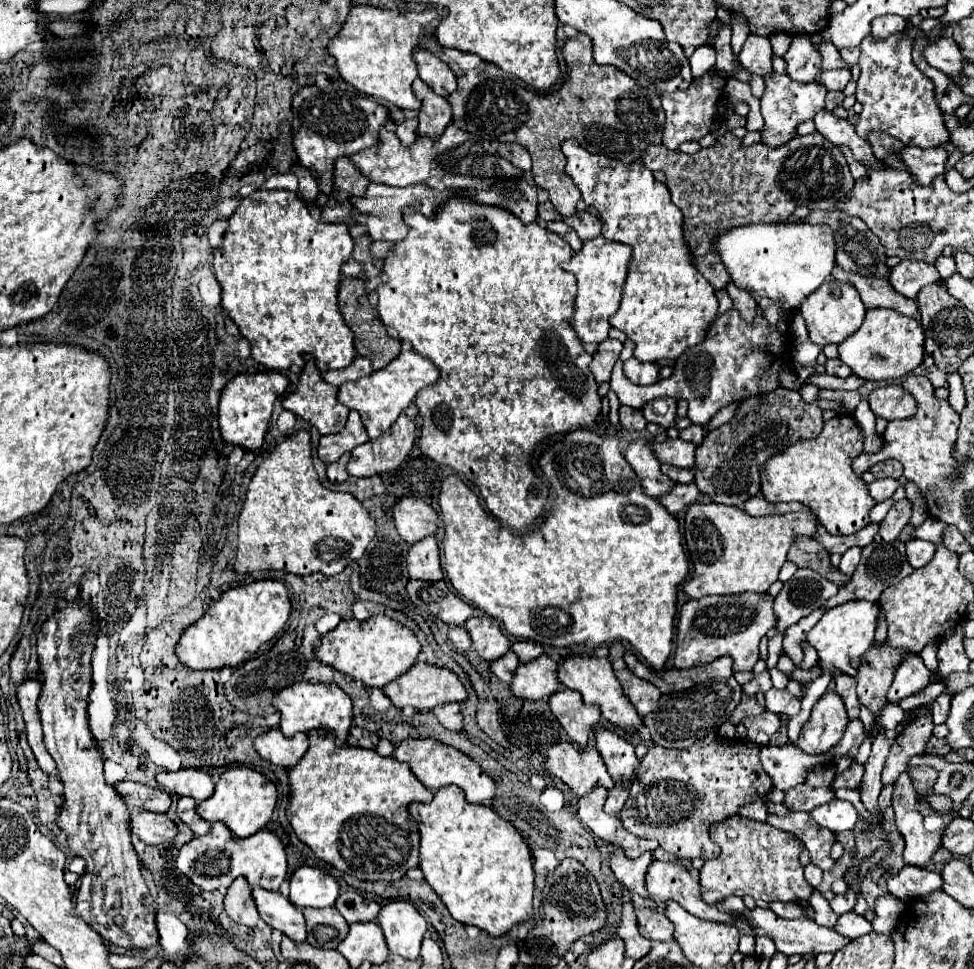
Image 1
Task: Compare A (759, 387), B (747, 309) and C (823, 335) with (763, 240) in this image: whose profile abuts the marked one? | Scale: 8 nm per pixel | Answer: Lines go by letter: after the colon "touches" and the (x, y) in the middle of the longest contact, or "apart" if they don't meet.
A: touches (780, 316)
B: touches (744, 289)
C: touches (812, 292)

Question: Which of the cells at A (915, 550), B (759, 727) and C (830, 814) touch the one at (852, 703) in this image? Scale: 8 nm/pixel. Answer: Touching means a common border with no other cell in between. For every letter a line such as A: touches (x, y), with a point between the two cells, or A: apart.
A: apart
B: apart
C: apart

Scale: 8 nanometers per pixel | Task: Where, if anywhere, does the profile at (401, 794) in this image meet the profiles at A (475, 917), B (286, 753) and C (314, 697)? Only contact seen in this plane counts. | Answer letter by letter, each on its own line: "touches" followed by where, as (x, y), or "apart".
A: touches (419, 839)
B: touches (304, 754)
C: touches (332, 733)

